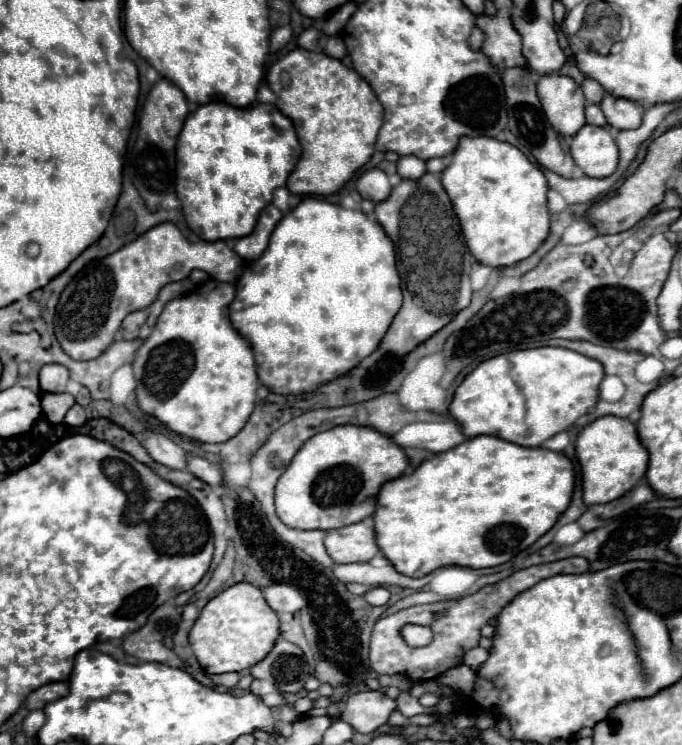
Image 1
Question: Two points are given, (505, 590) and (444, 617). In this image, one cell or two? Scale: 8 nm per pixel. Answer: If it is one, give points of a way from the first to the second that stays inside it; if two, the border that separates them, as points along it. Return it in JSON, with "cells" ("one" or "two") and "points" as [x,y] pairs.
{"cells":"one","points":[[455,615]]}

